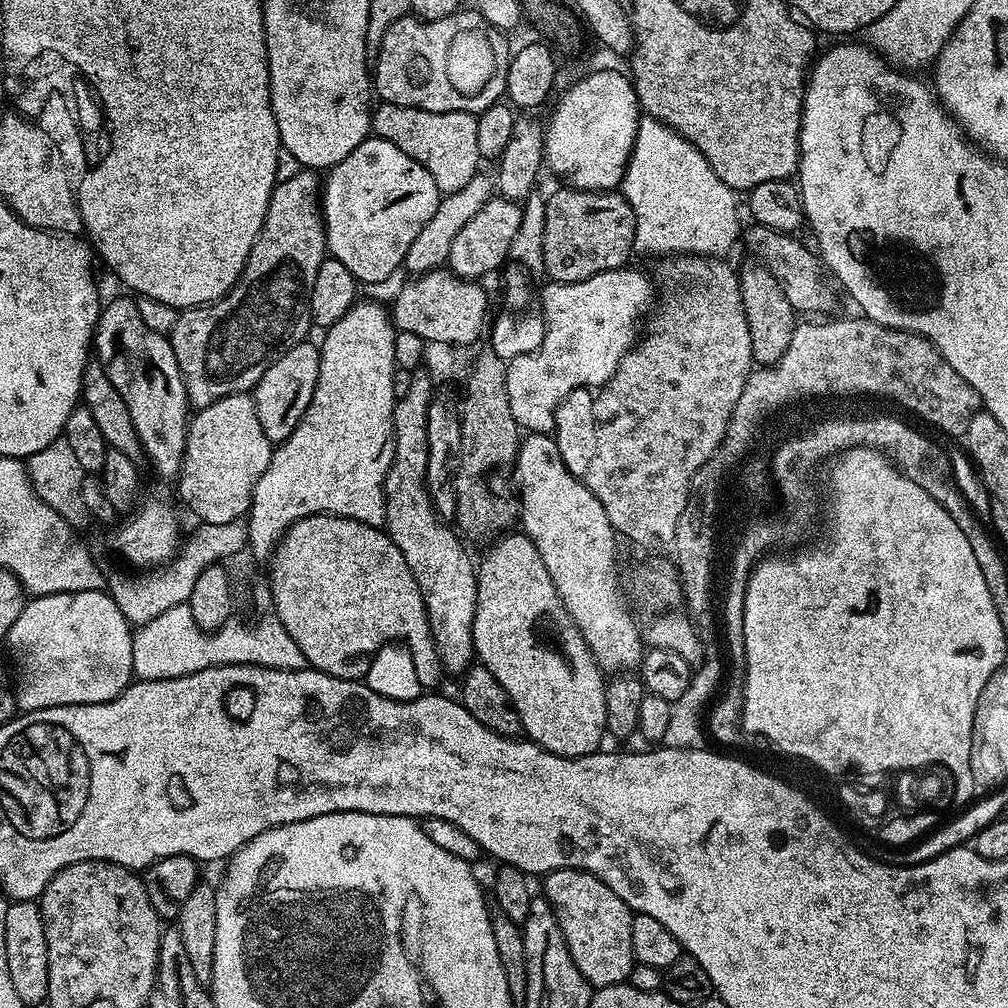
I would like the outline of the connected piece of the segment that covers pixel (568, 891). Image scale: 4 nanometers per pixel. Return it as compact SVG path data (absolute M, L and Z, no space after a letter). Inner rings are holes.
M559 868L543 877L542 895L552 907L566 940L574 966L593 989L623 984L632 973L634 961L630 946L633 911L594 874L578 868Z

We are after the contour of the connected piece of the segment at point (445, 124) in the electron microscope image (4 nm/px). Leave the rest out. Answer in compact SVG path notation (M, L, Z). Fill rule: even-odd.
M377 103L372 112L371 131L381 136L386 142L394 142L398 150L410 154L426 170L430 170L430 178L438 186L442 194L462 190L464 186L478 173L482 164L482 157L478 154L478 122L476 116L470 112L431 112L405 104Z

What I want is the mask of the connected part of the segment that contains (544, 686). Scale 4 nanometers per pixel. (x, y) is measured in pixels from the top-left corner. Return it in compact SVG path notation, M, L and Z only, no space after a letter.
M513 534L501 537L498 543L486 556L486 560L480 565L476 576L476 613L474 614L474 626L472 627L472 647L479 663L494 678L498 678L498 686L506 690L510 702L520 719L520 726L523 735L538 747L543 748L545 752L552 752L556 756L590 756L601 747L600 739L605 739L606 729L606 687L605 673L601 672L600 667L592 656L592 649L582 638L576 621L572 619L571 614L564 606L564 601L560 599L560 593L556 590L556 583L552 580L552 575L548 573L548 567L544 565L544 559L538 554L534 542L523 534Z

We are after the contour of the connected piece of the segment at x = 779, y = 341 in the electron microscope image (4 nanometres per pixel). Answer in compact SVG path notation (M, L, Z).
M759 262L747 263L738 268L740 301L744 307L746 322L750 330L753 361L757 365L767 366L775 364L778 358L782 358L796 329L798 314L790 306L782 286L778 286L778 278L774 278L770 270L766 270L766 266Z

